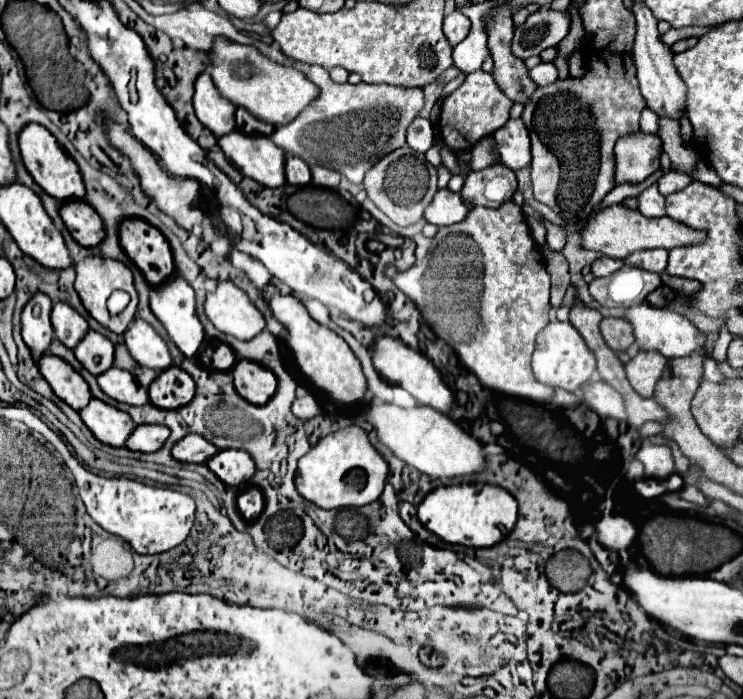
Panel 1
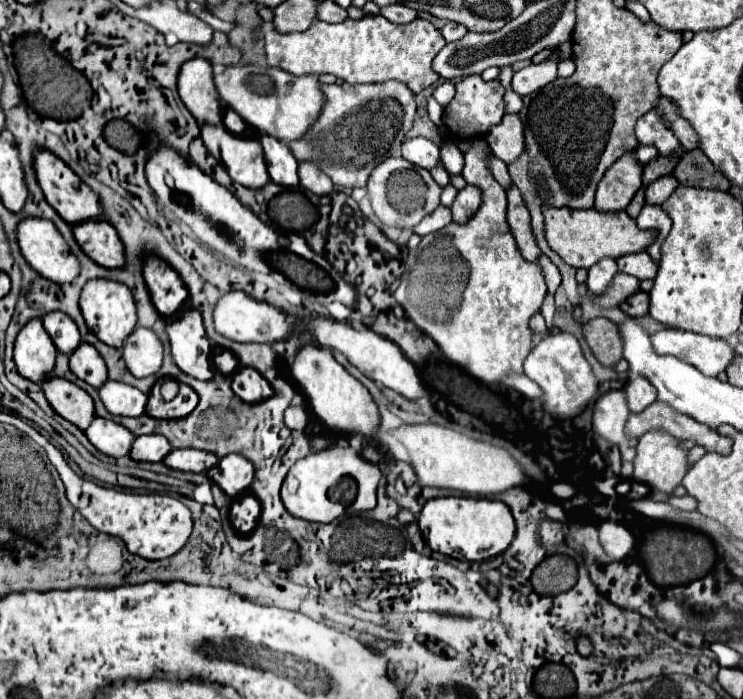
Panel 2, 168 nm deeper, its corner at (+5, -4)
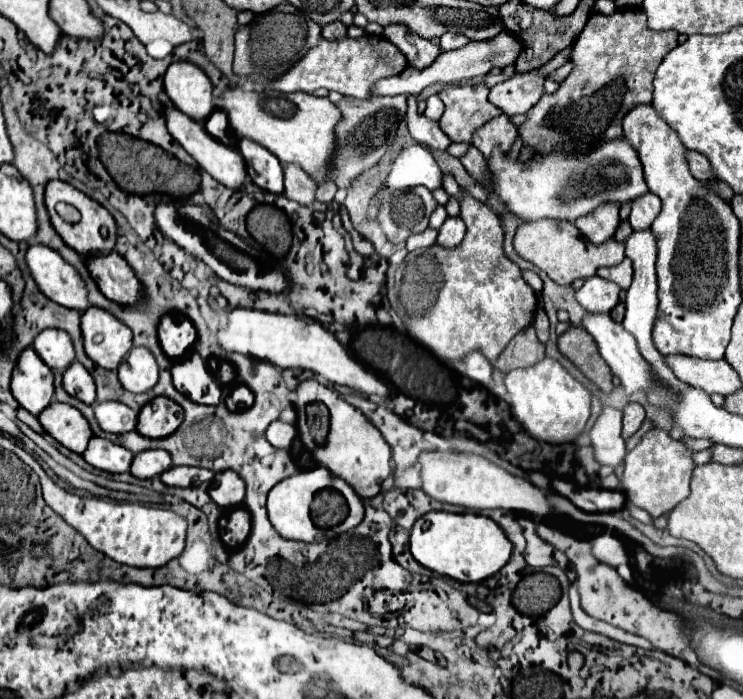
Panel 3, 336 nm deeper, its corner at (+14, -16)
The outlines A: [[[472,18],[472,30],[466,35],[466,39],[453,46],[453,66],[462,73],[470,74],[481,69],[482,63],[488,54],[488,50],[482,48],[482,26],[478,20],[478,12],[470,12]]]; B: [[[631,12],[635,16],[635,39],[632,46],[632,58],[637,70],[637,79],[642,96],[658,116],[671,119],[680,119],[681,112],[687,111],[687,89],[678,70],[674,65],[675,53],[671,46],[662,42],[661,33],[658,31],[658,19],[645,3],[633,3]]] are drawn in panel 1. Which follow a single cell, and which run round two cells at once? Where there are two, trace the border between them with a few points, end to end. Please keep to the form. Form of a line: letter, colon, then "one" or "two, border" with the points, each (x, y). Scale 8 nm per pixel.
A: one
B: one

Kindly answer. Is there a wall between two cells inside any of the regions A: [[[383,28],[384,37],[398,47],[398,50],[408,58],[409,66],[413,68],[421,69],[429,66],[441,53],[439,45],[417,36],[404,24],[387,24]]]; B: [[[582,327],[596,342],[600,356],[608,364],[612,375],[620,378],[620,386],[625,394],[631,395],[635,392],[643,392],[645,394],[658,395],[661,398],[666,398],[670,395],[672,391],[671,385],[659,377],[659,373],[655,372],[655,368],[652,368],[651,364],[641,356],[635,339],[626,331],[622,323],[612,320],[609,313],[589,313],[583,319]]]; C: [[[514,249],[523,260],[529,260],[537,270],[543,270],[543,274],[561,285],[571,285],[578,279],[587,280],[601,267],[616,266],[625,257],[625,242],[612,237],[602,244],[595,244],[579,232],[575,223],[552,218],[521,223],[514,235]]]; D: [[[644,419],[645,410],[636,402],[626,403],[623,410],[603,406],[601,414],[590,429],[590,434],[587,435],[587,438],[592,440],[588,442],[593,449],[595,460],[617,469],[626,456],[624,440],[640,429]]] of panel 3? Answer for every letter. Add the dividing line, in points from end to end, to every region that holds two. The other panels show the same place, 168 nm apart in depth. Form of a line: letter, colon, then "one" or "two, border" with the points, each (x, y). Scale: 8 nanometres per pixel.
A: one
B: one
C: one
D: two, border (622, 410), (621, 434), (625, 438)

